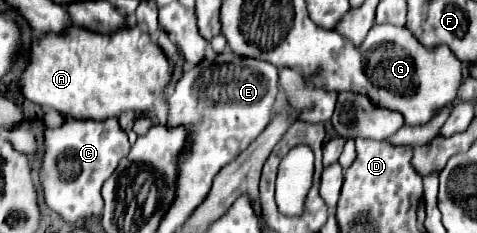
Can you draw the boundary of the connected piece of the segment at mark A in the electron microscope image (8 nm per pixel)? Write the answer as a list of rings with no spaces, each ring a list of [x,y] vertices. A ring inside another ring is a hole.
[[[72,26],[68,34],[50,34],[34,42],[20,90],[24,98],[42,108],[54,108],[64,116],[106,120],[126,110],[148,112],[154,100],[166,98],[164,90],[172,72],[170,58],[138,26],[122,28],[110,36]]]

